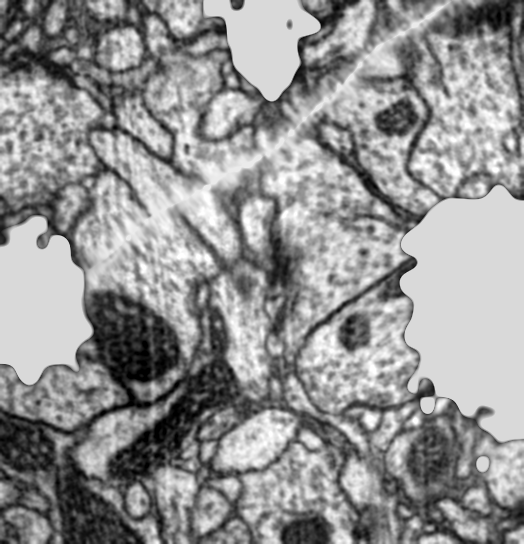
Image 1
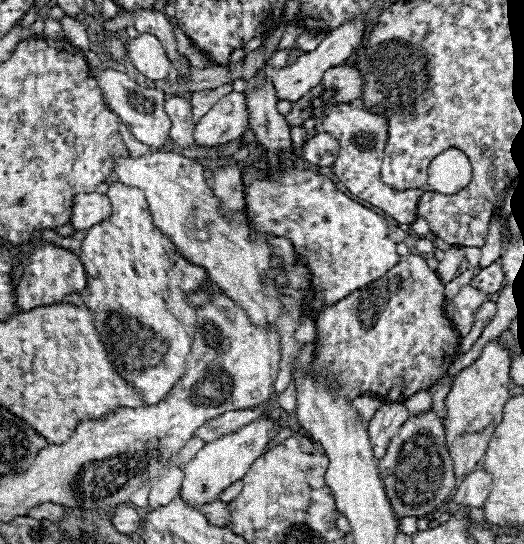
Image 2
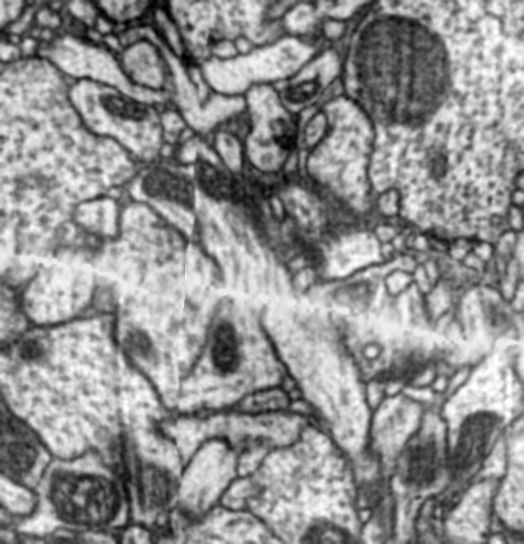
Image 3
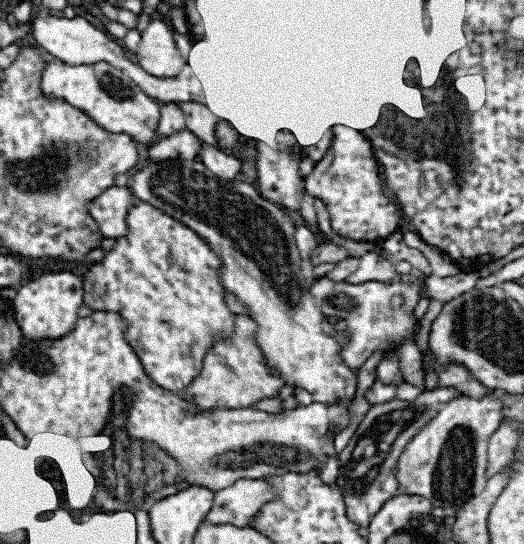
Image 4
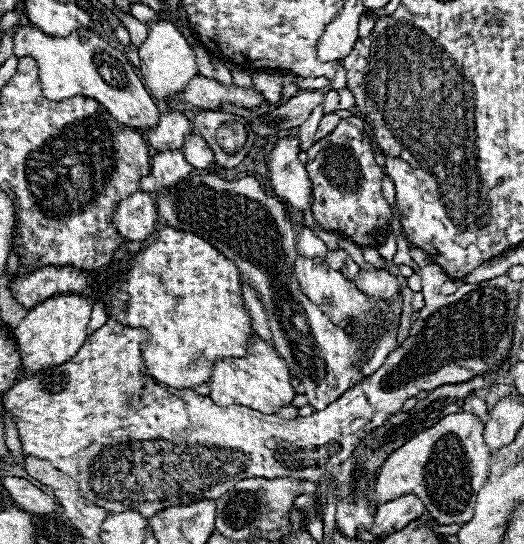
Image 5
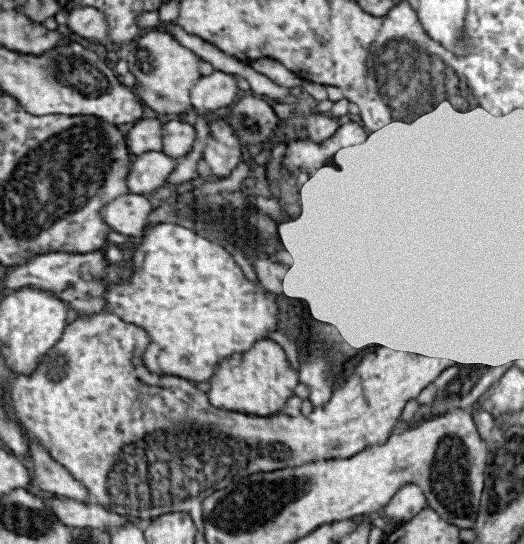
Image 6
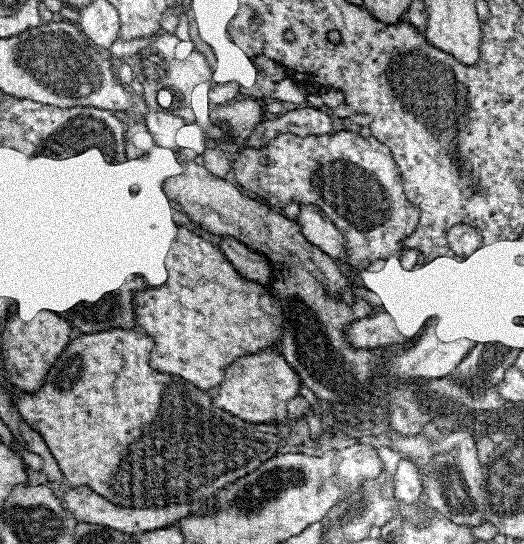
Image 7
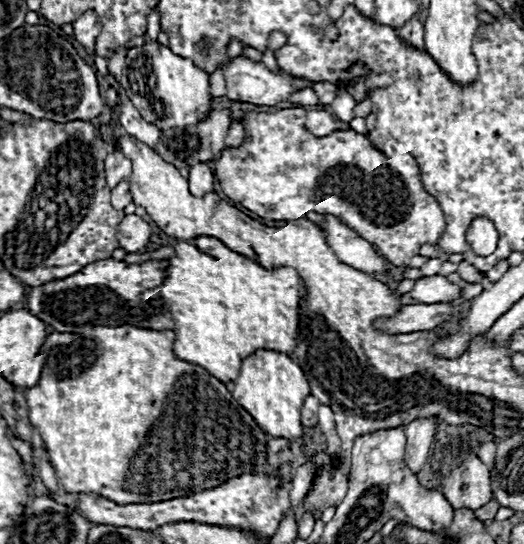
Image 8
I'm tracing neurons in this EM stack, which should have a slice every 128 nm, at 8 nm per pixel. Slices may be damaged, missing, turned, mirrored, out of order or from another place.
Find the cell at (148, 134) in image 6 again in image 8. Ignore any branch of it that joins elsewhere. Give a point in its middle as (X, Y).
(117, 168)

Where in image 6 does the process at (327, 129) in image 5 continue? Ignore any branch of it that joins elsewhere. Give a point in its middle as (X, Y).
(321, 128)

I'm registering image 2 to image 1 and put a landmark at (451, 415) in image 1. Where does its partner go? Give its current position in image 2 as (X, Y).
(443, 421)

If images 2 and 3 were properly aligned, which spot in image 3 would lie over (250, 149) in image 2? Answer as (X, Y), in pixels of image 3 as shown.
(254, 127)

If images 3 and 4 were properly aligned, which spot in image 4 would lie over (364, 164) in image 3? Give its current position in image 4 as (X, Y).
(377, 180)

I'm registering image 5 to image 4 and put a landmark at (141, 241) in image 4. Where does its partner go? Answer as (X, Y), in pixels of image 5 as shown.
(155, 250)

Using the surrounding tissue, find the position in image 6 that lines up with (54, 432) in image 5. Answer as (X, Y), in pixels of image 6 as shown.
(60, 429)

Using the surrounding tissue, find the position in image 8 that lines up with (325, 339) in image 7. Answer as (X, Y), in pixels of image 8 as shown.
(331, 331)

